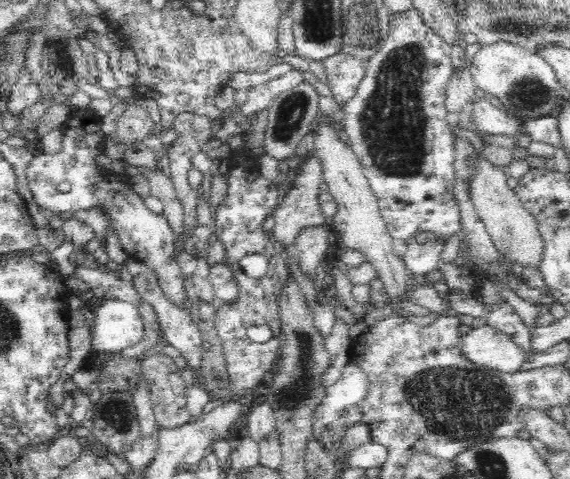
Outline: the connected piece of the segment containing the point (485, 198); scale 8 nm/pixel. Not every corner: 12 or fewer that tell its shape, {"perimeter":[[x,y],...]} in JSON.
{"perimeter":[[480,154],[471,198],[496,252],[539,269],[543,241],[502,169]]}

